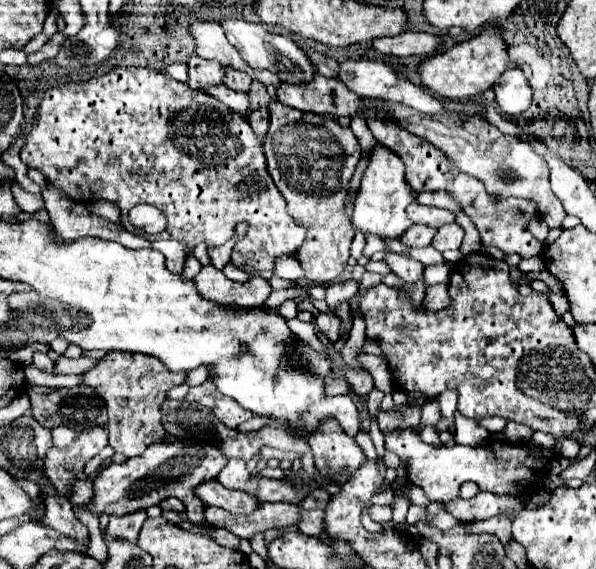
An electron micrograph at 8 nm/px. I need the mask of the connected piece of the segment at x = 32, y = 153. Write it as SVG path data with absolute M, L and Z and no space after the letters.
M113 67L109 73L97 77L97 79L89 79L85 83L63 83L63 85L57 85L53 89L49 89L39 105L39 123L33 131L29 131L27 135L27 143L25 147L21 149L21 161L23 163L31 163L31 167L37 167L45 179L49 181L49 185L53 185L55 189L63 191L69 199L77 201L77 203L93 203L93 201L109 201L109 203L117 203L117 207L121 209L121 225L127 229L127 231L137 231L129 219L127 219L127 211L133 207L133 205L139 205L139 203L147 203L147 205L155 205L163 211L163 215L167 217L167 227L165 231L157 233L157 235L147 235L149 241L155 241L155 239L177 239L177 241L183 241L187 247L189 247L189 253L187 257L193 255L193 249L203 241L207 243L207 247L217 247L217 245L223 245L231 235L233 235L233 229L239 221L245 221L249 223L249 227L253 231L247 231L245 239L235 245L233 249L233 263L247 271L247 269L267 269L267 271L273 271L273 261L275 257L279 255L289 255L289 257L295 257L297 253L297 247L303 243L305 239L305 233L307 229L303 225L297 225L285 211L285 199L281 197L281 193L277 191L273 179L269 177L267 173L267 165L265 165L265 155L263 155L263 145L259 141L259 137L253 133L251 125L247 123L247 119L239 113L235 113L233 109L229 109L225 103L213 99L211 95L203 93L203 91L191 91L189 85L185 83L179 83L175 79L169 79L167 75L159 73L159 71L151 71L151 69L145 69L145 67Z

